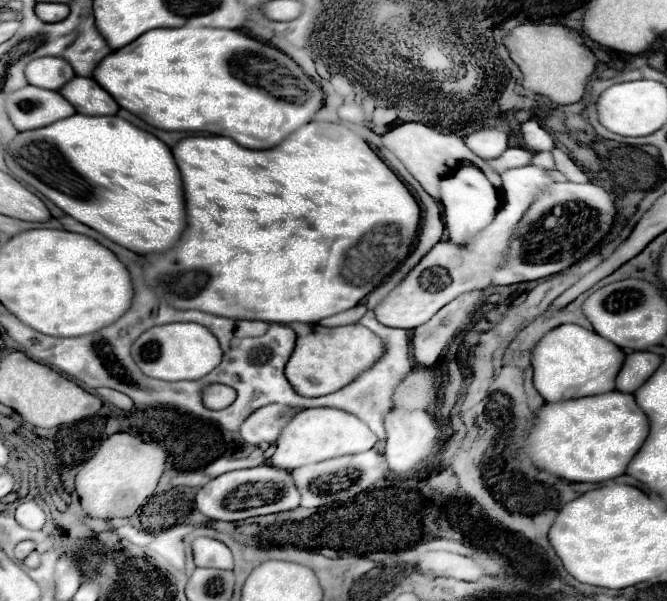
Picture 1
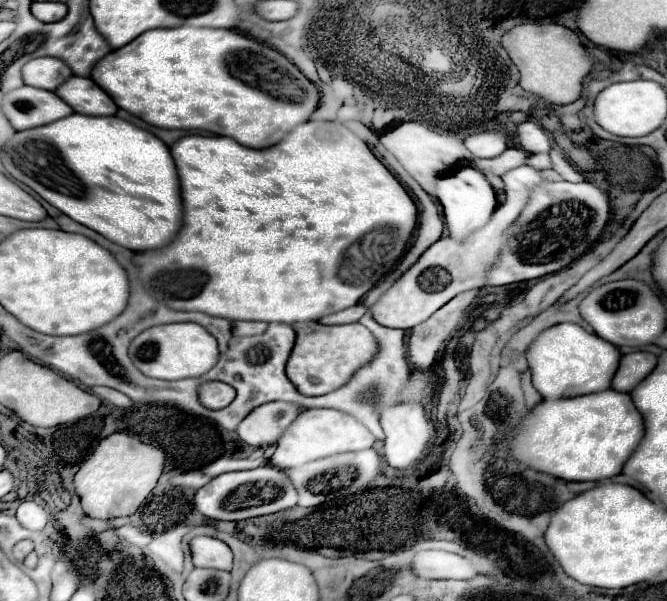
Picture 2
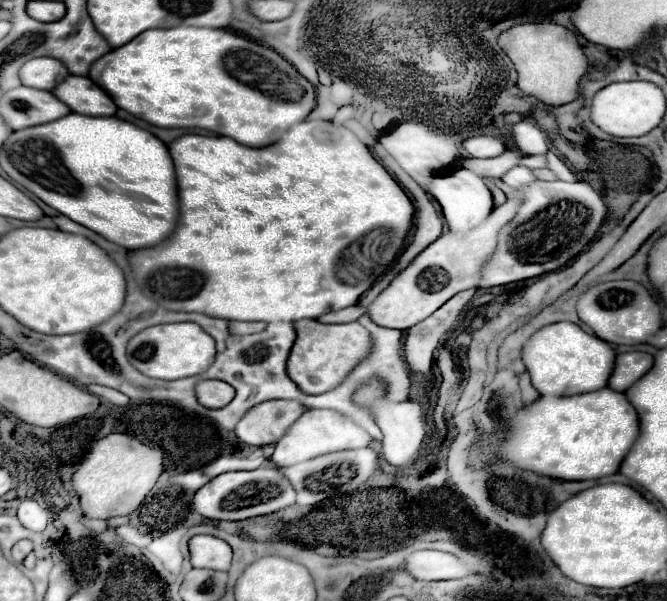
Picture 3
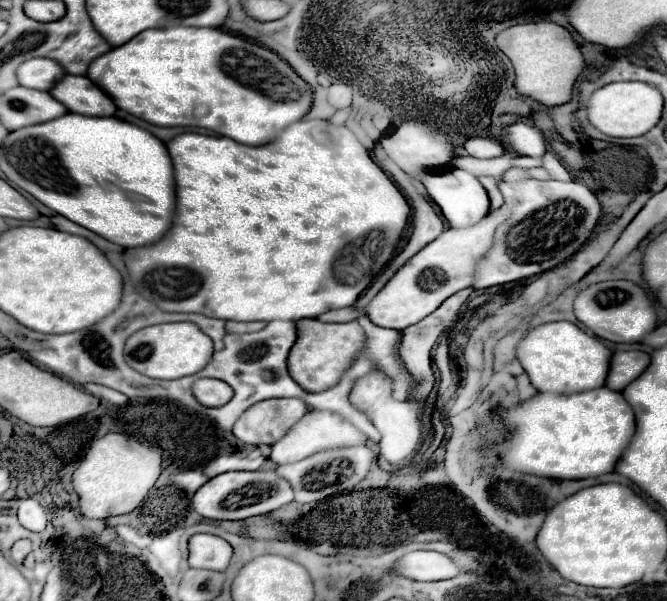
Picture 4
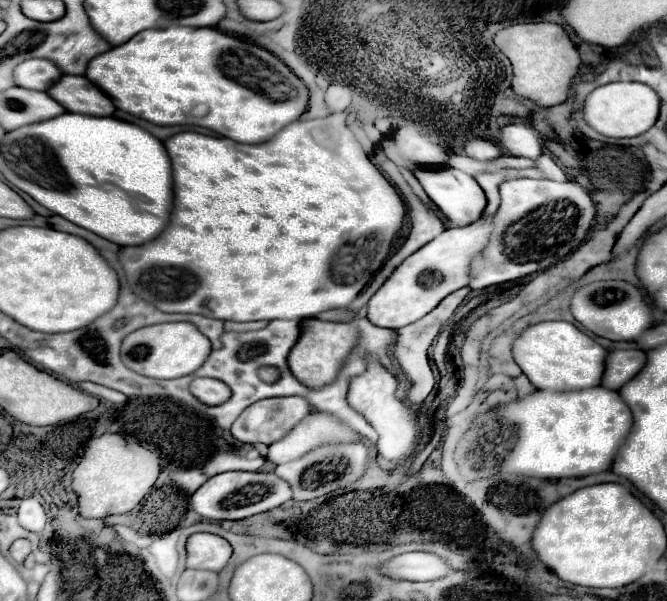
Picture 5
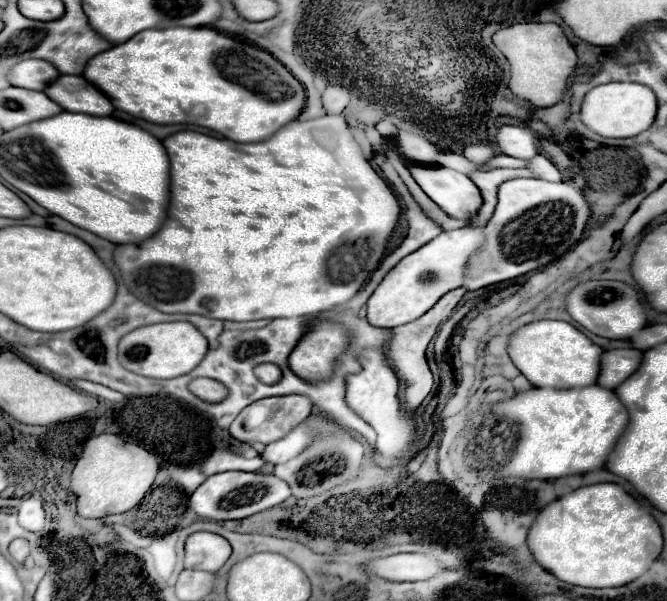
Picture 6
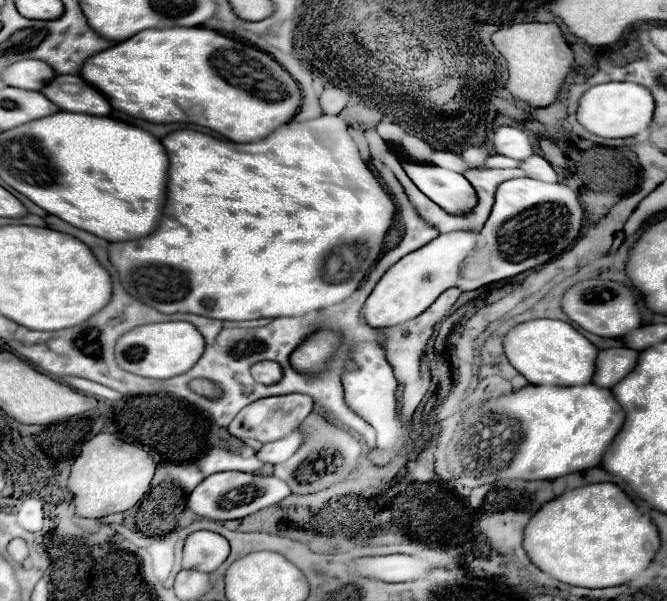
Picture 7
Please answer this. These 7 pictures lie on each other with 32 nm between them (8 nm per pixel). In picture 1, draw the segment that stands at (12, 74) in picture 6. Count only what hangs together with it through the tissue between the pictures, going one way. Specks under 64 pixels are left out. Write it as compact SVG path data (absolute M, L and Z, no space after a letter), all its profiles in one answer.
M36 58L24 68L24 74L28 84L48 90L62 88L62 84L74 76L72 66L60 58Z

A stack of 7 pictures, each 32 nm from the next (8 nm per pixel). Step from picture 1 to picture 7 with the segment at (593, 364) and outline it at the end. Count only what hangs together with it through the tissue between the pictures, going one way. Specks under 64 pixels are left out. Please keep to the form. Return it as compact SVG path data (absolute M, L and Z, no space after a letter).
M548 318L528 320L510 328L508 334L504 336L502 346L508 362L530 384L552 384L552 386L588 384L588 376L592 376L592 360L596 360L598 352L598 348L568 322Z

